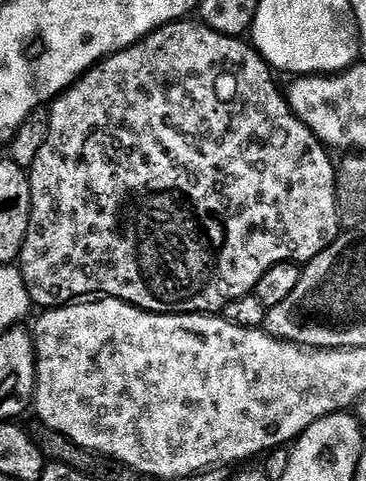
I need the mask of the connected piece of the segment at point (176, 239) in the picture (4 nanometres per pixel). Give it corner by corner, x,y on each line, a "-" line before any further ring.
179,20
161,26
159,30
154,31
147,38
141,38
135,46
129,46
127,50
119,50
118,53
111,54
109,58
102,59
97,66
86,71
78,81
73,82
70,87
53,99
52,105
49,107
48,140
44,140
44,148
40,148
40,152
36,152
36,160
28,167
31,182
31,220
27,239
24,240
20,269
23,280
26,281
26,286
30,291
31,303
38,308
53,308
65,306
75,300
85,299
87,296
109,296
111,298
123,298
124,301
131,302
133,306
138,306
141,310
150,310
154,314
213,314
225,311
222,309
229,302
244,297
249,290
250,293
257,291
258,282
264,276
264,272
268,272
268,268
291,260
299,264
306,264
317,257
322,249
328,248
340,233
340,226
338,226
340,203
336,181
336,162
330,159
331,151
291,110
287,95
283,91
282,94
278,91
274,77
276,77
275,71
271,69
269,63
262,58
249,41
242,38
230,38
226,34
221,34
202,25
201,21
198,20

